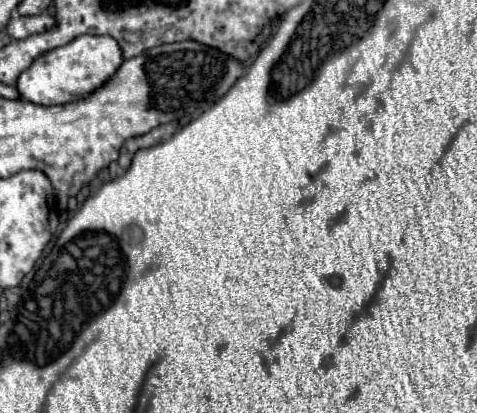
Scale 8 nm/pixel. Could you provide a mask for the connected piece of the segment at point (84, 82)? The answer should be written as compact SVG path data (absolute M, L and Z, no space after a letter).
M80 35L72 43L56 47L32 61L32 65L20 73L18 77L18 93L20 99L30 101L34 105L58 105L68 103L72 99L86 97L94 89L98 89L106 79L114 75L114 71L122 63L122 53L118 43L108 35Z

